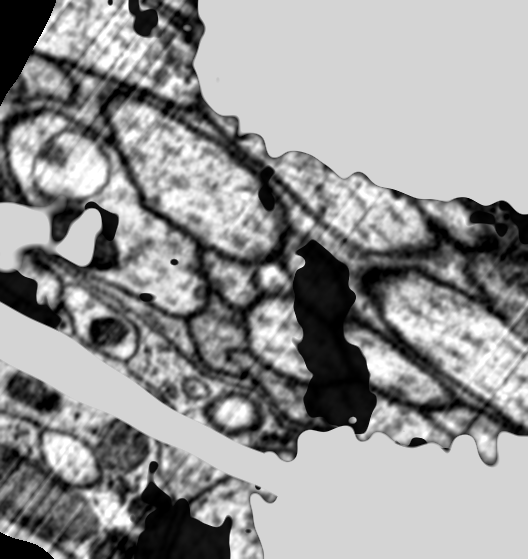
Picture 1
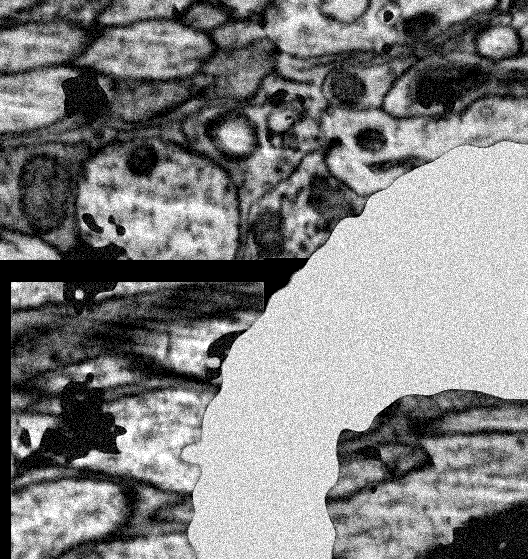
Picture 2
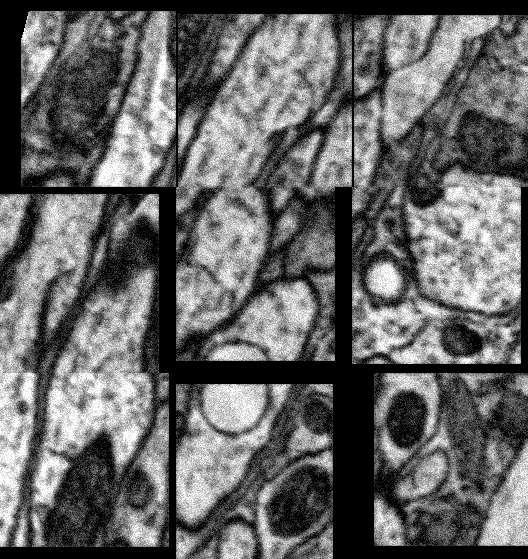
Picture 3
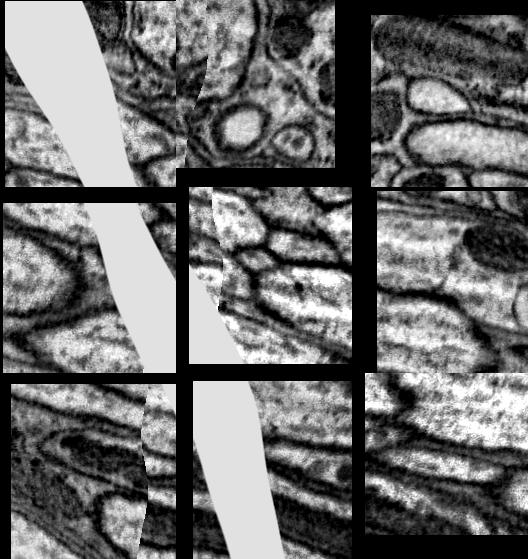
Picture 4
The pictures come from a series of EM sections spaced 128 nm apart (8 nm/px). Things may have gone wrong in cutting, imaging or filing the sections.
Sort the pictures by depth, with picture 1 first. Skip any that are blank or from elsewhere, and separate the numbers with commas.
1, 4, 2, 3

